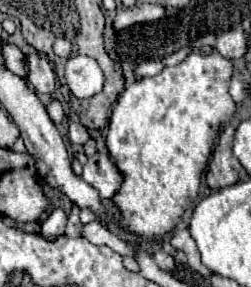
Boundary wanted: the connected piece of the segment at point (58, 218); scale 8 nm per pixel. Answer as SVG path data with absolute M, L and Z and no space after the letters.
M54 208L52 214L42 222L40 234L48 240L54 240L64 234L64 226L66 226L66 212L62 208Z

